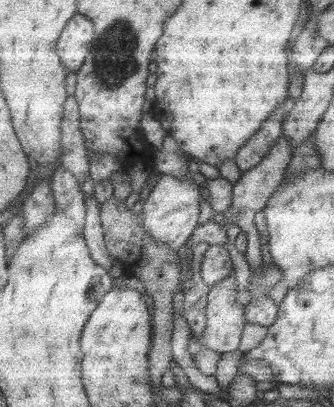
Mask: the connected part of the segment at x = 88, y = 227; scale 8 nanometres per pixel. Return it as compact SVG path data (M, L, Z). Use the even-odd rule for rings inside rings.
M91 195L89 198L84 199L85 205L85 220L83 220L83 226L81 226L81 232L85 244L87 244L87 250L89 250L89 256L93 258L93 262L105 271L109 271L109 267L113 264L113 259L107 255L105 251L105 243L103 243L102 227L100 226L99 219L99 206L97 201Z

